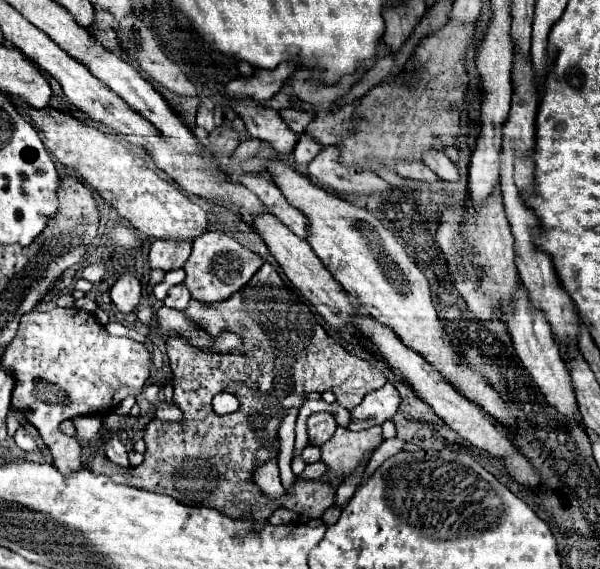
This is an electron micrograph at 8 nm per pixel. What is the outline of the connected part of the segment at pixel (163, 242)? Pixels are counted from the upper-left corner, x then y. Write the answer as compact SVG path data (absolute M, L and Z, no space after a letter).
M157 239L149 251L149 265L163 271L179 269L191 255L191 239Z

